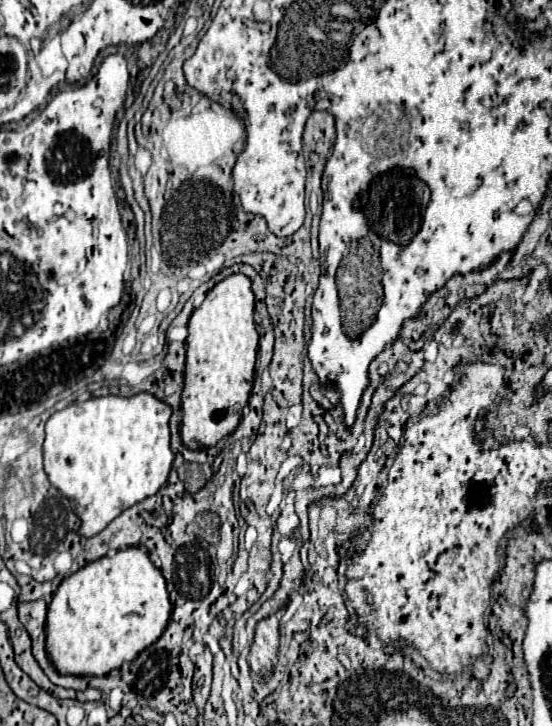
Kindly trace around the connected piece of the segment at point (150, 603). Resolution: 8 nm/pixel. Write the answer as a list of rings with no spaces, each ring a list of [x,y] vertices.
[[[142,547],[116,551],[112,557],[92,561],[66,577],[54,591],[46,615],[46,651],[62,675],[108,675],[124,661],[132,661],[140,651],[150,647],[166,629],[172,615],[172,603],[166,581]]]

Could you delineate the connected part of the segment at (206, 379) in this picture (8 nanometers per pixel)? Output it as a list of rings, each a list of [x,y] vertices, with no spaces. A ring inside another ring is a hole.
[[[240,273],[230,275],[206,293],[204,303],[194,309],[188,321],[180,427],[182,443],[188,449],[214,447],[238,427],[242,409],[252,391],[256,351],[258,331],[254,323],[254,293],[250,279]]]

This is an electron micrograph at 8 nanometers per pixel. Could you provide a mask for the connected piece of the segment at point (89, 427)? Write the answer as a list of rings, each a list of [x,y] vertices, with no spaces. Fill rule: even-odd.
[[[138,393],[132,397],[92,397],[84,403],[72,403],[66,409],[50,415],[46,421],[46,439],[42,445],[44,471],[48,481],[72,501],[74,511],[80,517],[80,535],[92,537],[100,533],[124,509],[154,495],[166,483],[174,461],[168,429],[170,415],[170,405],[156,401],[156,397],[150,393]]]

